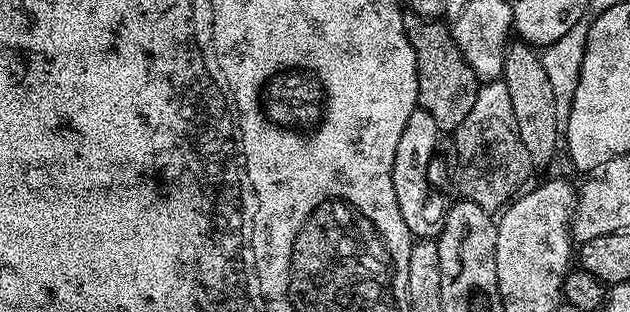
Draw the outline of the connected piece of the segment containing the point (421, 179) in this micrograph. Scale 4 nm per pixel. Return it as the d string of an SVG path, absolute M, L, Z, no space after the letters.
M416 108L413 115L405 122L405 131L401 131L401 140L397 142L397 155L393 155L393 191L397 191L397 207L401 207L401 219L405 219L405 227L409 227L412 238L438 238L447 218L449 201L446 201L431 186L427 172L431 169L431 160L436 160L435 148L440 136L437 122L429 111Z

